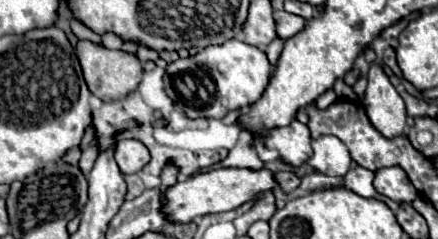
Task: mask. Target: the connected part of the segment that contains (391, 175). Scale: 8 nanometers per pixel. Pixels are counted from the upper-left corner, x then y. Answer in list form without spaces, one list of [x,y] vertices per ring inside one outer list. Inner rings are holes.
[[[401,167],[379,169],[375,173],[373,187],[377,189],[377,193],[381,193],[397,203],[411,203],[419,197],[417,189],[413,187],[413,183],[409,183],[409,179],[407,179],[405,171],[401,171]]]

